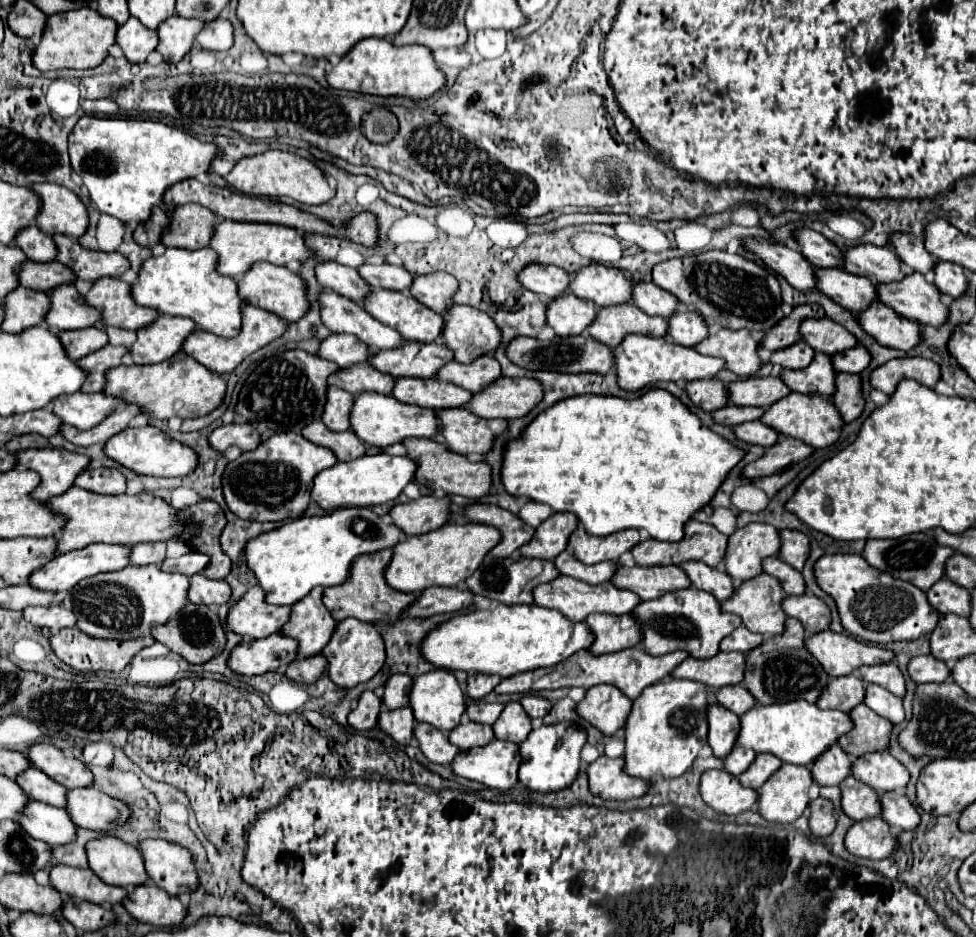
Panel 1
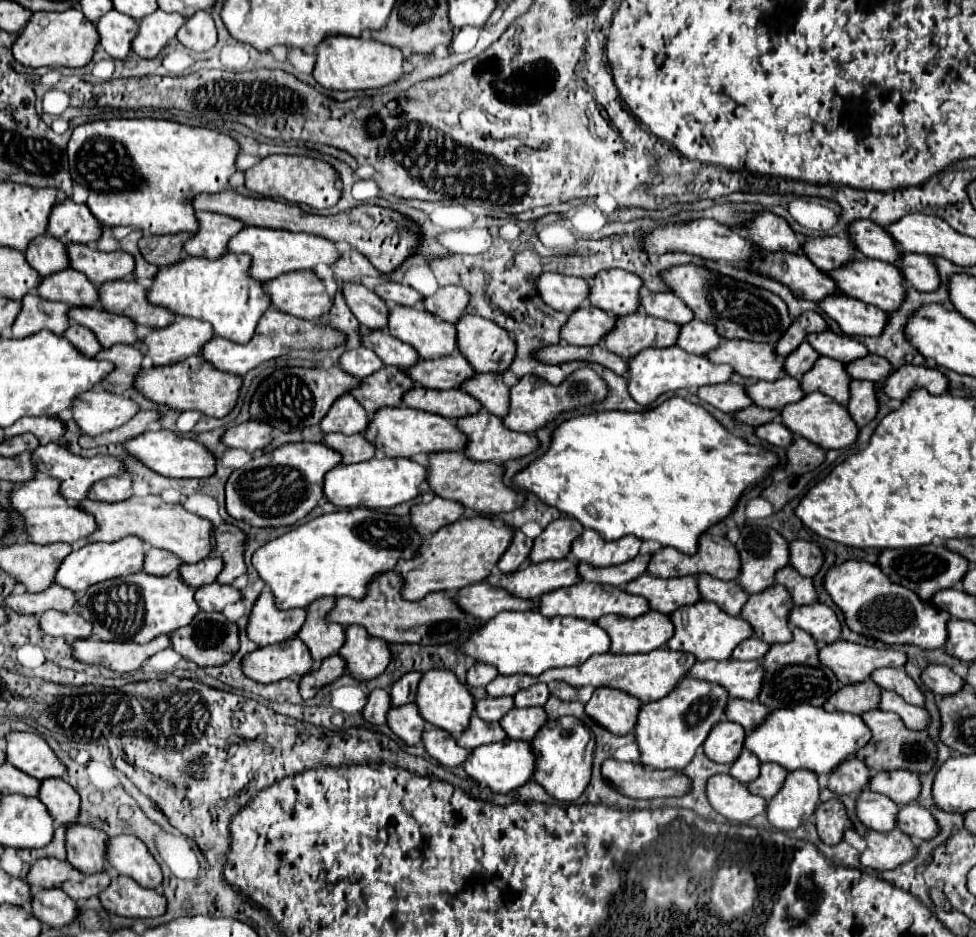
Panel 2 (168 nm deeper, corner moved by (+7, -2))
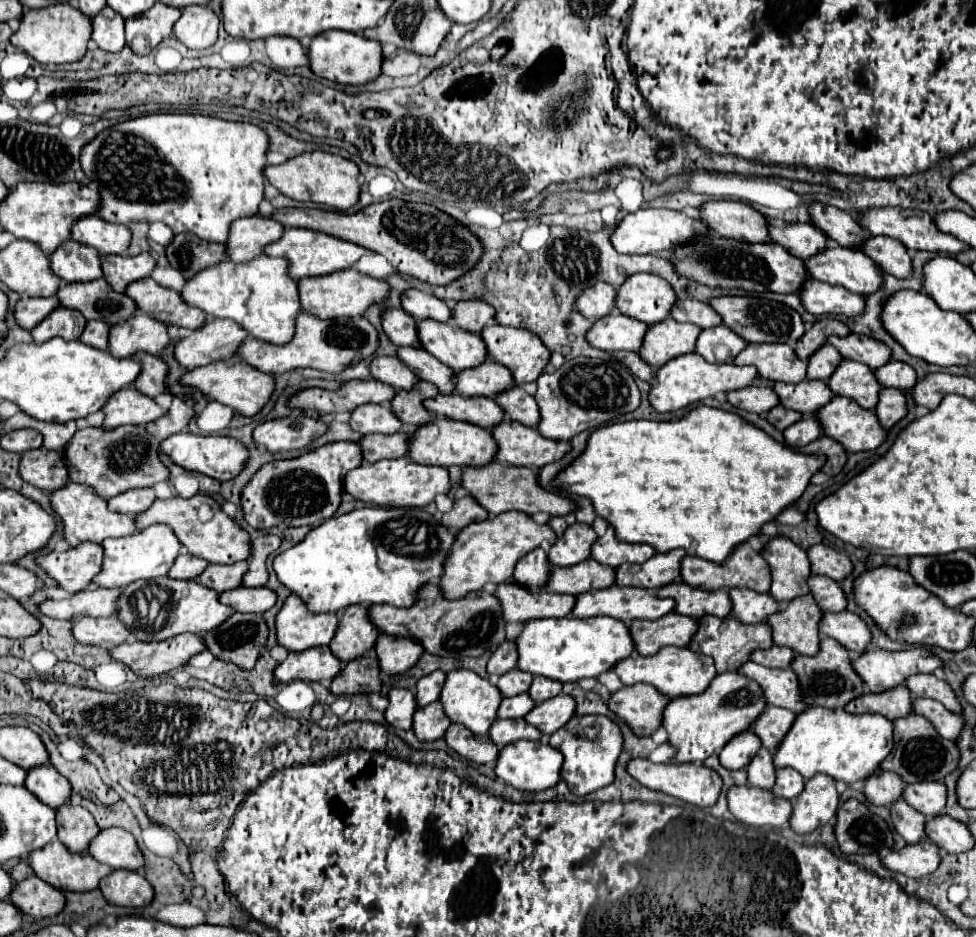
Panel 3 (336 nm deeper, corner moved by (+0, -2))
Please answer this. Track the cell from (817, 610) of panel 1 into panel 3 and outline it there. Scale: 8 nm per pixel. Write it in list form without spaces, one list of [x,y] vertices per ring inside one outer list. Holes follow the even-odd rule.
[[[847,610],[841,614],[825,614],[821,620],[821,636],[841,642],[853,654],[863,654],[871,644],[871,628]]]

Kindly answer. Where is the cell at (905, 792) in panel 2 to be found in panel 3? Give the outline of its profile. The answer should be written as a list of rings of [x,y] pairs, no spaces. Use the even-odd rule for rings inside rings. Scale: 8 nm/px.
[[[943,782],[909,784],[903,800],[927,818],[935,818],[943,812],[947,804],[947,786]]]

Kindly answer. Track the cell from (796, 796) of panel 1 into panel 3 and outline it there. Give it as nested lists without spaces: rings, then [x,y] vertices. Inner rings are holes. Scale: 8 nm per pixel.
[[[817,774],[817,778],[807,780],[805,790],[793,806],[793,818],[789,820],[791,828],[797,834],[809,834],[815,828],[827,824],[839,808],[839,792],[833,778]]]

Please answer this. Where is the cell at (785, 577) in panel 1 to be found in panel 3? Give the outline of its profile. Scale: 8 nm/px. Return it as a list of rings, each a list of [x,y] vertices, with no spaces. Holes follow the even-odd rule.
[[[811,576],[809,588],[823,612],[841,612],[847,608],[847,596],[835,580],[827,576]]]

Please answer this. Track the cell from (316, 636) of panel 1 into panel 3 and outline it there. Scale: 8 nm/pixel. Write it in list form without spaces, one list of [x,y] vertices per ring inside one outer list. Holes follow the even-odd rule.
[[[349,606],[329,648],[347,664],[373,650],[379,634],[379,628],[369,620],[369,606]]]

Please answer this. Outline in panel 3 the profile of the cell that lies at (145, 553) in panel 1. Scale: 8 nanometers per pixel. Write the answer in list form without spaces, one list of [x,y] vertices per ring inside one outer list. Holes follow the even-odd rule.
[[[181,552],[179,558],[177,558],[177,562],[169,570],[169,578],[195,580],[207,568],[207,564],[209,562],[205,562],[203,558],[197,558],[197,556],[191,556],[187,552]]]

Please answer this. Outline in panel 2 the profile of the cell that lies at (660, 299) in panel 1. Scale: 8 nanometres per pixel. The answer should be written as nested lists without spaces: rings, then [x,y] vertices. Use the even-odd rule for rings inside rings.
[[[642,292],[640,310],[644,310],[650,316],[674,322],[678,326],[682,326],[694,318],[690,308],[672,292]]]

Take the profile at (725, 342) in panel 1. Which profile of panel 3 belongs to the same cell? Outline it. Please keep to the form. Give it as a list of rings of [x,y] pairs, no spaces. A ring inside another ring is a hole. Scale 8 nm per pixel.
[[[749,344],[749,348],[735,358],[735,364],[753,364],[761,378],[773,382],[797,384],[807,378],[807,362],[797,358],[787,344]]]

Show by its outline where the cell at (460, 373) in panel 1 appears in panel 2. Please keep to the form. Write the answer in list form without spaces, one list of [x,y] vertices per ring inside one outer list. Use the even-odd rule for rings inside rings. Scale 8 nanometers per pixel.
[[[476,372],[472,378],[466,378],[460,388],[474,396],[490,414],[502,416],[508,406],[508,386],[502,382],[502,374],[498,372]]]

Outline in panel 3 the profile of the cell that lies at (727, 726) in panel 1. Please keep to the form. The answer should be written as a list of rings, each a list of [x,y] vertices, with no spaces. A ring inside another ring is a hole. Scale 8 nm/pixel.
[[[753,732],[739,734],[735,740],[725,744],[725,748],[719,754],[719,760],[729,770],[741,770],[749,766],[749,762],[759,752],[759,748],[761,748],[761,740],[757,734]]]

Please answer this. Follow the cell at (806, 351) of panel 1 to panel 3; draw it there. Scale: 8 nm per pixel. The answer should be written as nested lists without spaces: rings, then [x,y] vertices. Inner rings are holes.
[[[825,344],[821,350],[817,350],[817,354],[813,354],[813,358],[809,358],[809,366],[807,366],[807,378],[809,380],[829,380],[833,370],[837,370],[837,366],[841,364],[843,356],[839,354],[839,350],[831,344]]]

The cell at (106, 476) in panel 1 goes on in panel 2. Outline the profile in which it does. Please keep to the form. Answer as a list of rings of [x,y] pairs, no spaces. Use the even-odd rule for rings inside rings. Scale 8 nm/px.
[[[114,476],[104,478],[102,482],[96,482],[88,490],[90,500],[104,500],[104,502],[120,502],[132,496],[132,480],[130,476]]]

